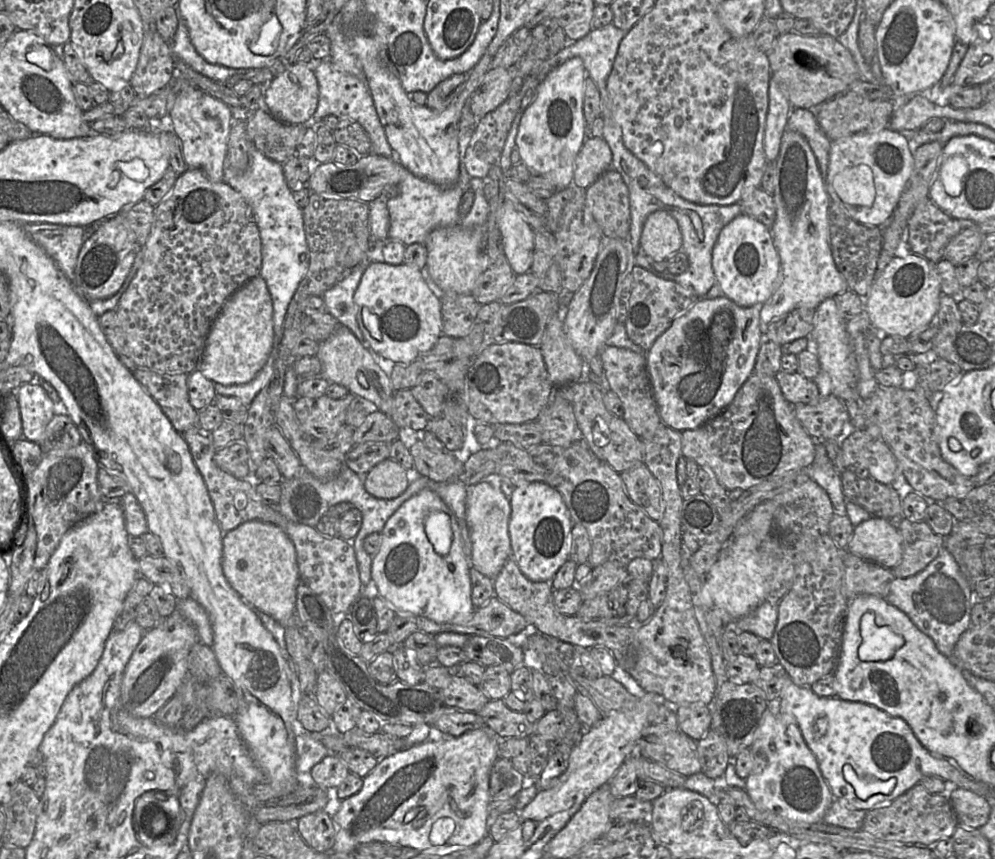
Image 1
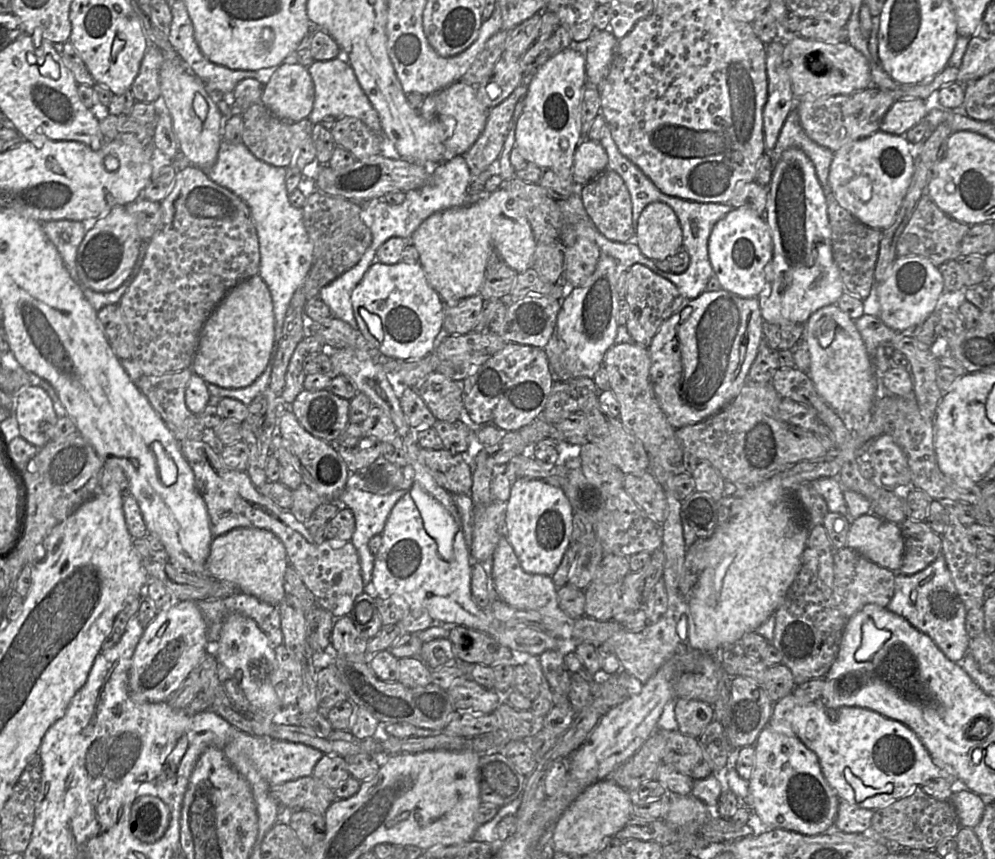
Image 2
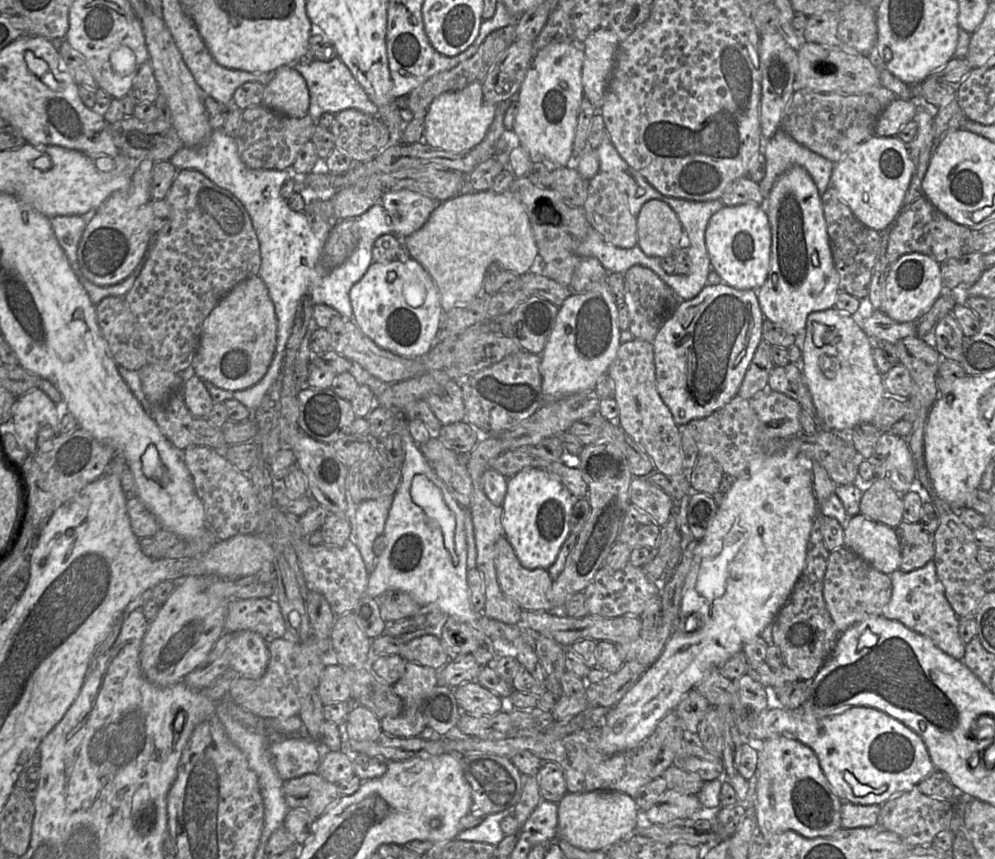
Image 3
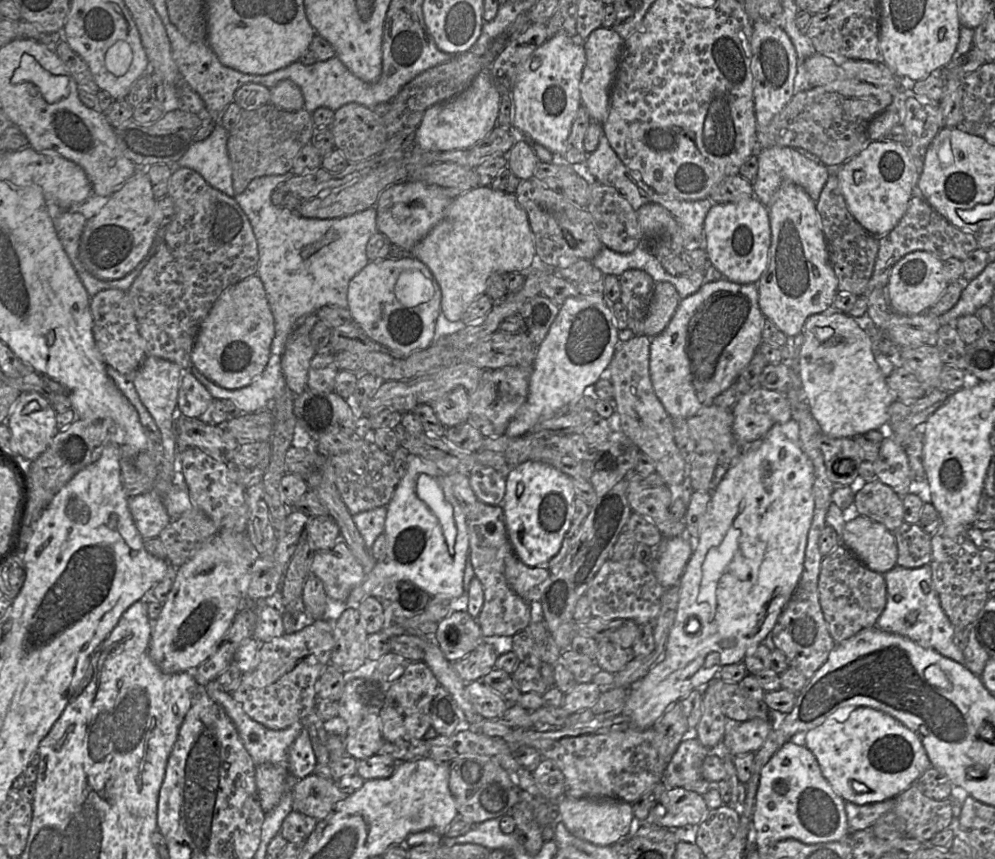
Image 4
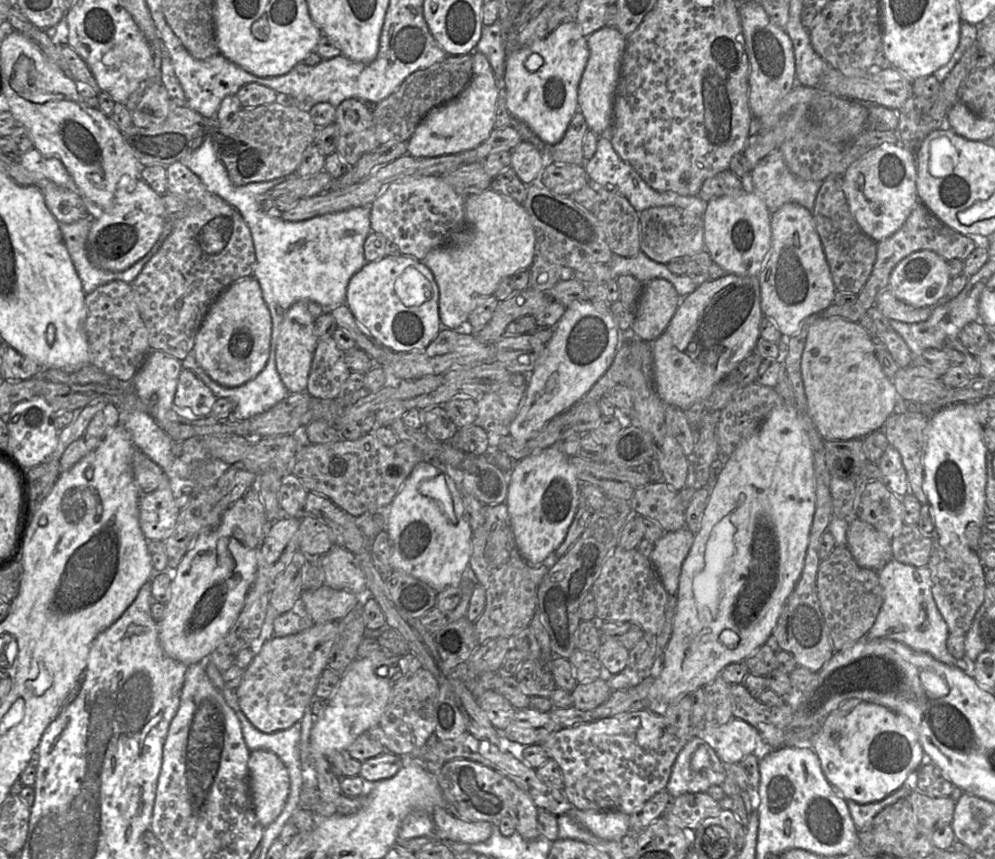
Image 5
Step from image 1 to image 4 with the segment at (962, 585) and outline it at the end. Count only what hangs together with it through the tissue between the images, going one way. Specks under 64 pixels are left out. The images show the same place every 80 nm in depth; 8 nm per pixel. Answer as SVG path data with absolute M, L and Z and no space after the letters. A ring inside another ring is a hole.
M897 564L883 576L887 585L887 603L876 627L905 636L924 648L933 649L944 657L965 665L964 651L953 641L955 626L942 609L934 588L930 564L918 568L904 568Z

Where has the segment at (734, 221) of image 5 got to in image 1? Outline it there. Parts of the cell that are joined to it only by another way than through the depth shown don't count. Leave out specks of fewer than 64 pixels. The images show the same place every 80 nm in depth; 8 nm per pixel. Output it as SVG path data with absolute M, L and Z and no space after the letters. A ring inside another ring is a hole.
M740 214L720 231L712 249L712 268L724 296L741 307L761 306L772 295L779 273L779 256L771 230Z

